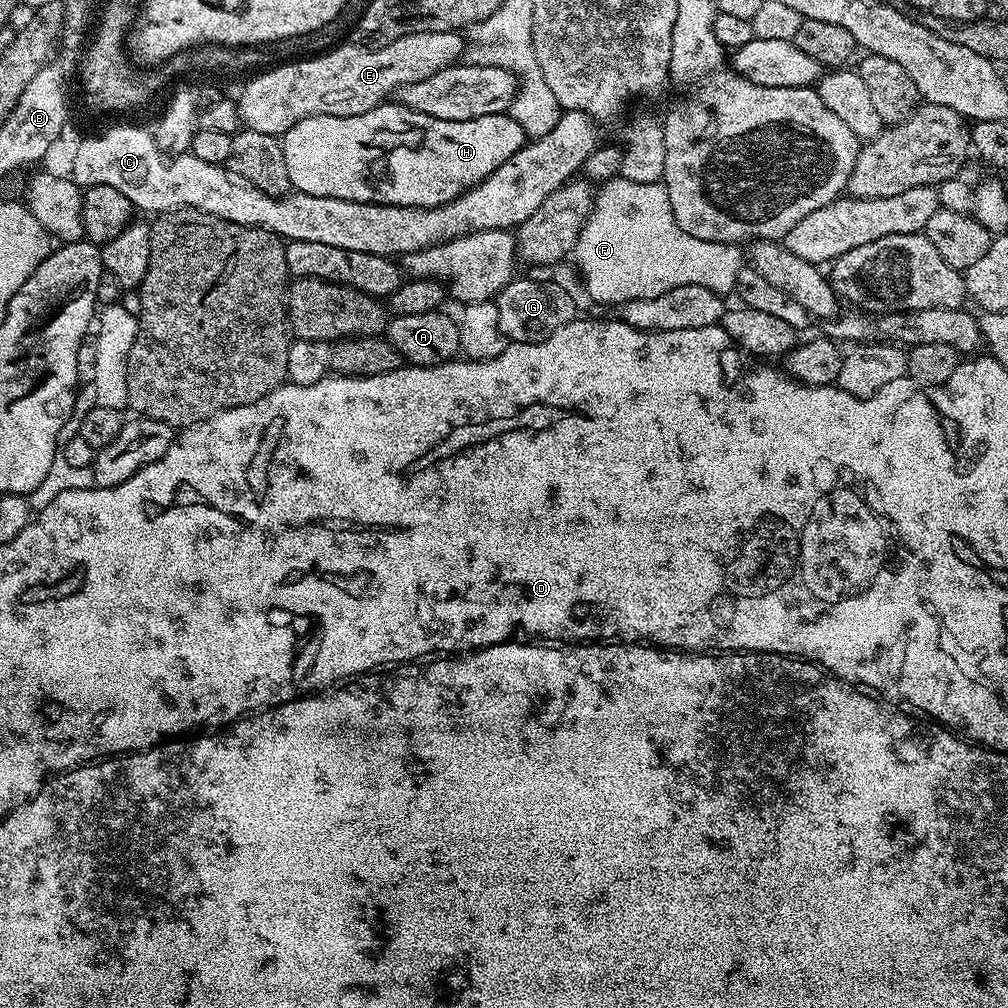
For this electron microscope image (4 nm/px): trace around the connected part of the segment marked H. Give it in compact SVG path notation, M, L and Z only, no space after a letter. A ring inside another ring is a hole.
M385 102L379 104L374 110L357 116L311 116L310 118L302 118L302 122L290 126L290 130L284 133L282 143L284 145L284 157L286 158L286 170L290 174L290 182L295 191L314 194L322 198L342 198L363 204L437 208L454 198L458 198L464 189L481 184L491 172L498 170L498 166L502 166L502 162L506 162L519 148L524 147L526 137L522 126L518 126L518 122L514 122L511 114L474 118L466 122L446 122L442 118L430 118L430 114L418 114L399 102Z

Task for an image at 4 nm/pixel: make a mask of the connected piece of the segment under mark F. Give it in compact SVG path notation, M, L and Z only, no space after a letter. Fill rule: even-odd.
M615 178L603 181L601 188L604 189L595 193L592 213L574 249L574 263L586 282L586 290L590 290L593 305L619 306L631 300L658 298L658 294L666 294L666 290L678 286L704 286L706 290L721 294L735 289L740 269L746 264L745 253L743 256L734 244L715 244L686 234L674 218L670 194L663 183L647 184Z

